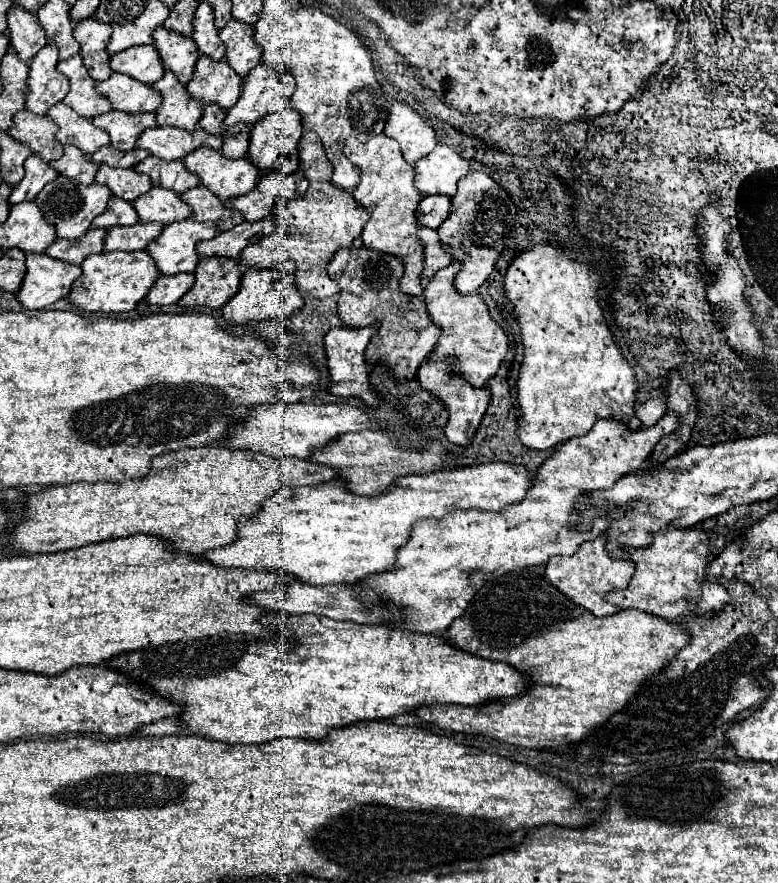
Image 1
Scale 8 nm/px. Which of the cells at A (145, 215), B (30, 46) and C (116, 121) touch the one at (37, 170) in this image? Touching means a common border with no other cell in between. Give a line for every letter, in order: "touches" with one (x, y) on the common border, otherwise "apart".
A: apart
B: apart
C: apart

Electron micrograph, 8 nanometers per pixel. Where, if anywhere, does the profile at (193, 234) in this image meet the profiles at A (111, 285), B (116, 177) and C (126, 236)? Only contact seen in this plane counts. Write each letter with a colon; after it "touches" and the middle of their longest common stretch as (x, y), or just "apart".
A: touches (153, 260)
B: apart
C: touches (154, 238)

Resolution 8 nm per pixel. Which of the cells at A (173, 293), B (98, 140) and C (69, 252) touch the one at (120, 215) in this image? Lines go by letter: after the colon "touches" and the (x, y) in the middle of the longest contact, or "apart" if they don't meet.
A: apart
B: apart
C: touches (100, 227)

